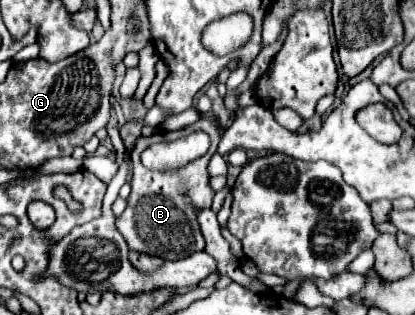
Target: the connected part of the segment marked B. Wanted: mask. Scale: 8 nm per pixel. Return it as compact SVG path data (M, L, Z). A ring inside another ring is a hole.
M206 118L198 120L196 124L180 130L180 132L156 132L148 138L144 136L138 140L138 144L132 152L132 166L134 166L132 194L128 196L128 206L126 206L124 214L116 220L116 226L118 226L120 234L124 236L130 250L158 256L162 260L182 260L194 252L204 250L204 240L202 240L202 232L196 222L194 208L210 208L212 205L215 192L210 186L210 174L206 170L206 166L208 166L212 154L216 152L218 142L220 142L218 128L212 120L206 120ZM196 130L204 130L212 142L204 156L188 162L186 166L182 166L178 170L150 170L140 162L140 154L144 152L144 148L148 148L156 142L164 142L164 138L186 136Z

